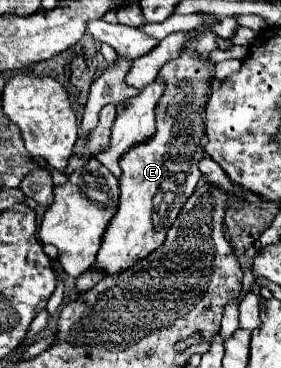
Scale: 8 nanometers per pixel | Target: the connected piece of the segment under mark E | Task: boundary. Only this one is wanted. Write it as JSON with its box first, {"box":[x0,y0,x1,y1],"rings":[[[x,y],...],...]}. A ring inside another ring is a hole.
{"box":[93,25,217,277],"rings":[[[203,25],[201,35],[185,45],[179,59],[163,65],[157,77],[163,79],[167,85],[163,97],[155,107],[155,137],[151,137],[147,145],[131,149],[131,153],[125,153],[119,161],[119,167],[123,171],[119,179],[119,207],[103,233],[101,249],[93,265],[93,269],[103,271],[105,275],[115,277],[159,249],[169,227],[173,225],[185,201],[191,197],[201,179],[201,171],[197,165],[203,157],[203,109],[211,91],[209,77],[213,69],[213,65],[205,59],[213,49],[217,49],[217,35],[207,31],[207,27],[209,25]]]}

